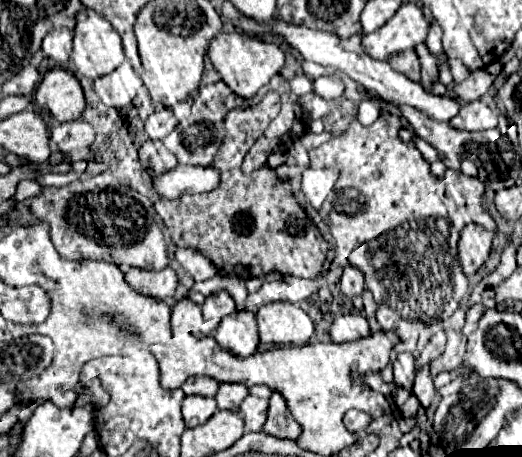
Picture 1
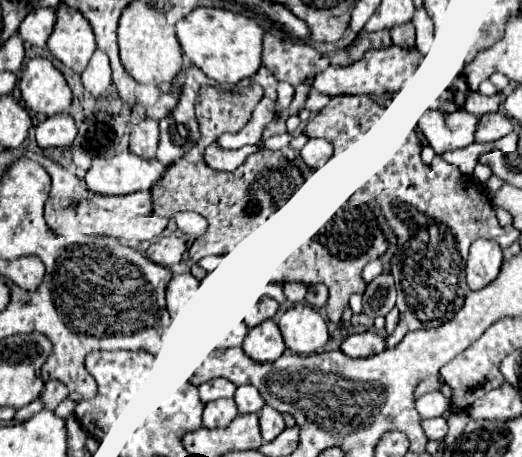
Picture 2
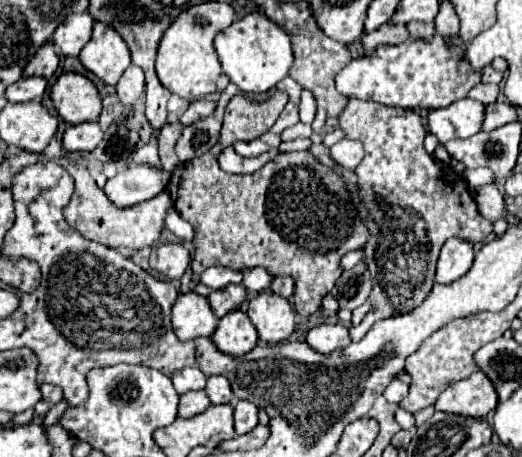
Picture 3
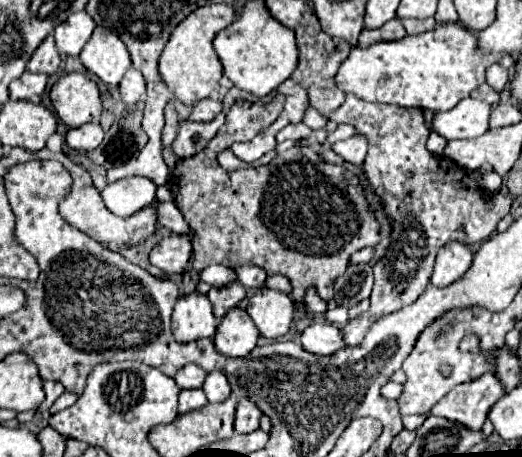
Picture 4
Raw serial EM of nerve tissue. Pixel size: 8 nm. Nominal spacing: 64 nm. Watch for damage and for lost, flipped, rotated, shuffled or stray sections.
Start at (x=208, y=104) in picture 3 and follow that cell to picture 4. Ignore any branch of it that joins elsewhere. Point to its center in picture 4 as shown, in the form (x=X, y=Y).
(x=204, y=112)

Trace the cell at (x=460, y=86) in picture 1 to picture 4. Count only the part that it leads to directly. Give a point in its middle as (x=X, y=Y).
(x=487, y=95)

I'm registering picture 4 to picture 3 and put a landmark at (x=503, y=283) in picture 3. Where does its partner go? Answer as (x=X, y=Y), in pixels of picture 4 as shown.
(x=503, y=283)

